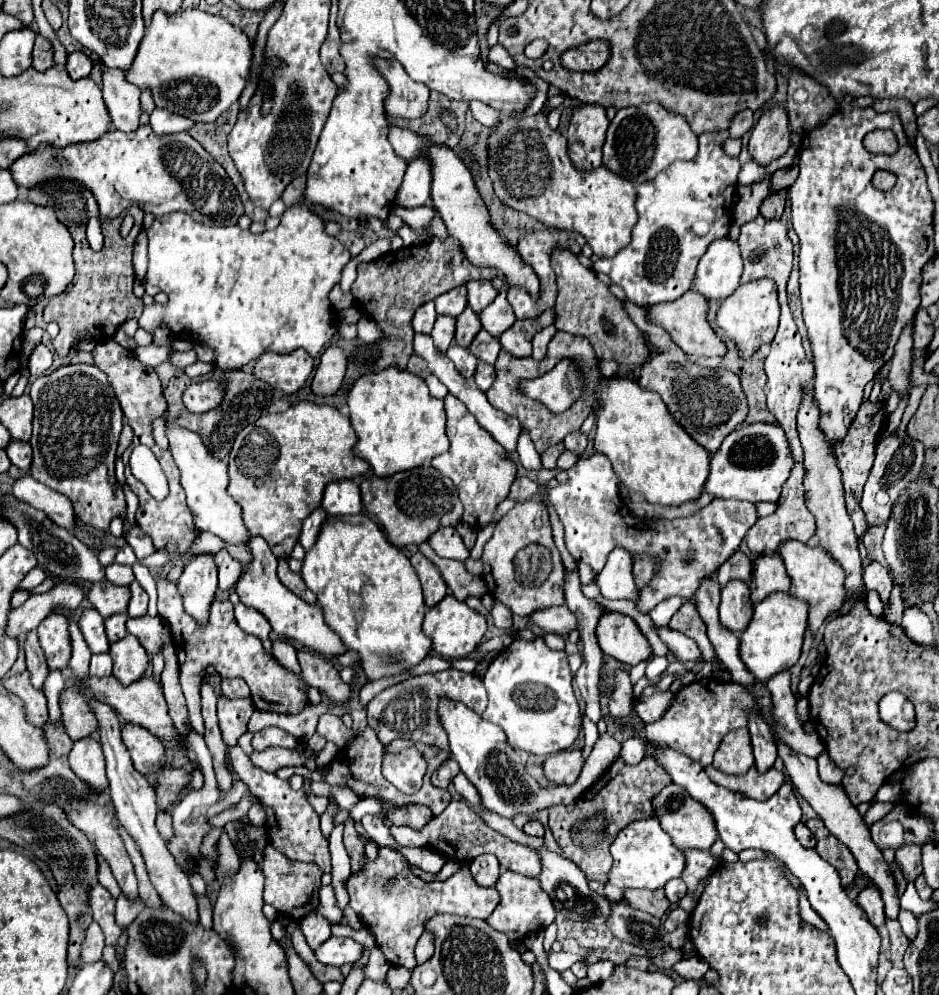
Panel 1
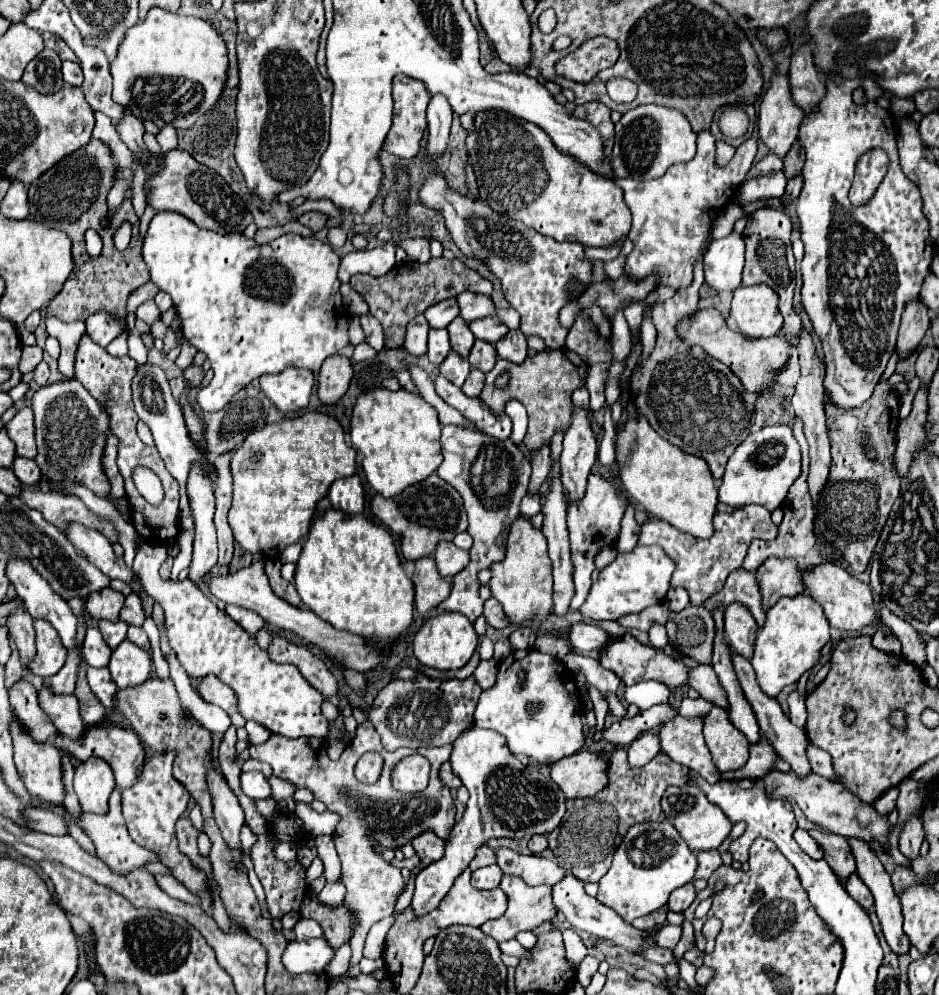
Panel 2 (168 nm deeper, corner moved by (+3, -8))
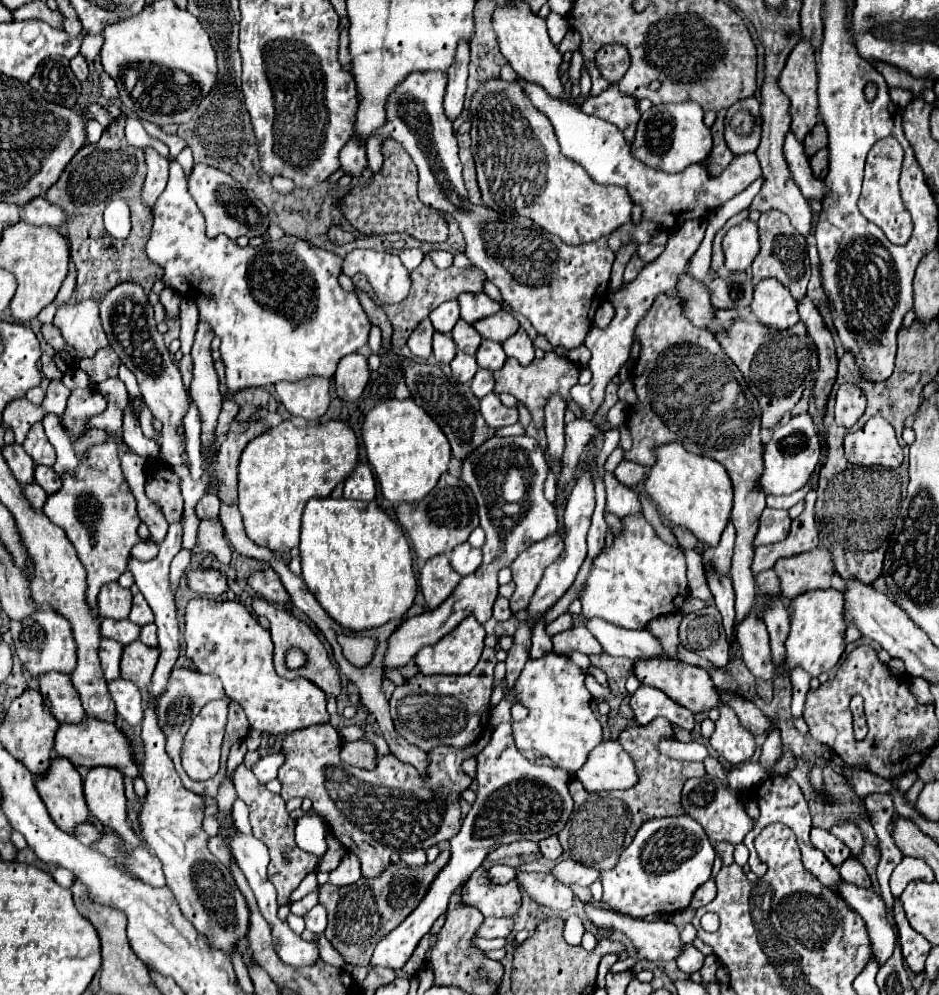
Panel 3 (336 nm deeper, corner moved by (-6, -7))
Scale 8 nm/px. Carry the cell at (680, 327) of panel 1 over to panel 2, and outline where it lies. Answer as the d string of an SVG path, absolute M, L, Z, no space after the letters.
M703 308L703 310L697 310L695 316L687 316L685 320L681 320L681 324L677 324L677 332L685 344L701 346L711 358L727 364L731 368L731 372L743 382L743 386L755 394L769 388L775 374L789 360L789 344L785 344L783 336L755 340L755 342L747 340L739 332L731 330L715 308Z

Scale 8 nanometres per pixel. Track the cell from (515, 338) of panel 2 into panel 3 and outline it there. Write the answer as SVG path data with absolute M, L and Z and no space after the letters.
M522 327L510 339L506 339L502 343L502 347L508 357L518 359L518 363L522 363L522 365L530 365L534 359L534 345Z

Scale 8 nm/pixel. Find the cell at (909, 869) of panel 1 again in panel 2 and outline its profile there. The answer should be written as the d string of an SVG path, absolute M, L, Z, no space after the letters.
M913 816L905 826L903 832L899 836L899 850L905 858L915 860L919 858L919 848L923 844L923 832L921 832L921 820L917 820L917 816Z

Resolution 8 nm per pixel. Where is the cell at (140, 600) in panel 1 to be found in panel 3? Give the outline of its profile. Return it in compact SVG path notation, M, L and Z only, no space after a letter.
M142 593L134 595L134 599L132 599L132 611L130 611L130 617L128 619L132 623L140 625L140 627L146 625L146 623L154 623L154 613L152 613L152 609L146 603L146 599L144 599Z

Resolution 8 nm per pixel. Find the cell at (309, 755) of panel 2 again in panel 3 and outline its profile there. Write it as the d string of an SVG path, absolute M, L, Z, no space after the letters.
M314 725L310 729L294 731L286 735L282 743L282 751L286 751L286 763L278 771L278 781L282 783L280 797L308 797L314 805L314 811L326 819L332 829L332 835L348 849L360 857L362 863L362 877L376 877L390 865L392 853L404 853L414 849L428 849L438 845L440 841L452 839L462 825L460 817L460 793L470 787L472 777L462 771L462 761L470 755L476 755L486 743L490 735L486 733L480 743L470 745L466 749L456 749L440 745L430 751L430 779L422 779L414 767L398 763L394 755L382 757L378 755L378 767L374 771L350 767L340 759L340 745L338 745L338 731L330 725Z

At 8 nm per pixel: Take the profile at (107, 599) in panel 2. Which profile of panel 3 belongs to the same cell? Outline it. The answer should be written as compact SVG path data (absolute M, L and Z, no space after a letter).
M108 583L98 593L98 613L100 617L110 619L128 619L132 605L132 593L130 589L120 587L118 583Z

